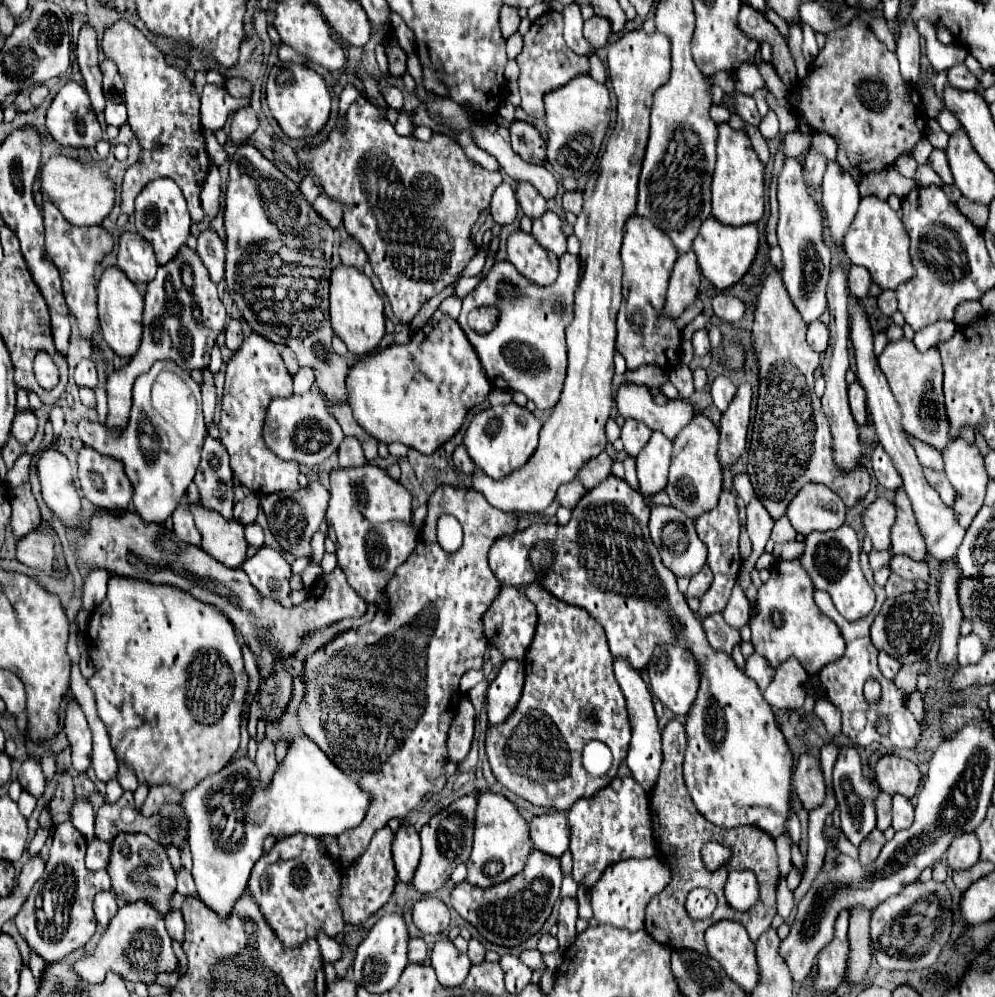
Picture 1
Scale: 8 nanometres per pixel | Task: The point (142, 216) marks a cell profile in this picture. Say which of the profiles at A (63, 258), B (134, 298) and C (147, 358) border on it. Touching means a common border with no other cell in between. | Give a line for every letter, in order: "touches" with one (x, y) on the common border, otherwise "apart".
A: apart
B: apart
C: touches (173, 258)

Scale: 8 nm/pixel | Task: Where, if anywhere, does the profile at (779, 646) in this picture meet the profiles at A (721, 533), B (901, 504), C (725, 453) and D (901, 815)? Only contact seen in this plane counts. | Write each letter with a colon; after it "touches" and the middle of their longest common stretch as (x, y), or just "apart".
A: apart
B: apart
C: apart
D: apart

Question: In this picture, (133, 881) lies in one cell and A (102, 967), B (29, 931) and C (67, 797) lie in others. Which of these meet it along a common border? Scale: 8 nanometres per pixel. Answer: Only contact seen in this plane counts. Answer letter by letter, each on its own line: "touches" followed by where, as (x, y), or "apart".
A: touches (147, 904)
B: touches (109, 878)
C: apart

